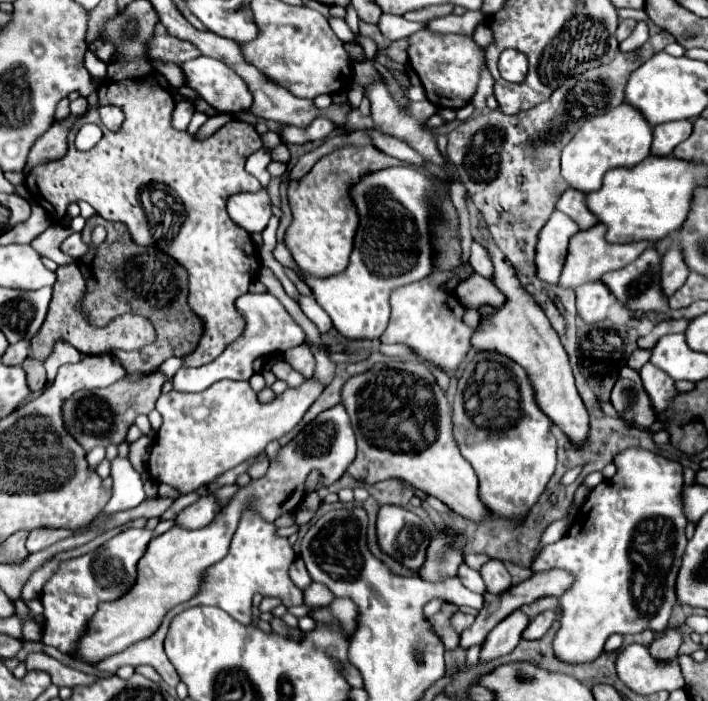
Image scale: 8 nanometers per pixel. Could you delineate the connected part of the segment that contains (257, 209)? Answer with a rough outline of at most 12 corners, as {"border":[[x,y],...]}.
{"border":[[236,193],[230,219],[248,233],[264,231],[272,215],[268,193]]}

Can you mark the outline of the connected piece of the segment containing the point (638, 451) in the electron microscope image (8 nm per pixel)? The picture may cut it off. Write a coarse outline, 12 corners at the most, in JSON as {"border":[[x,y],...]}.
{"border":[[614,457],[534,571],[566,569],[554,653],[662,631],[686,547],[684,469]]}

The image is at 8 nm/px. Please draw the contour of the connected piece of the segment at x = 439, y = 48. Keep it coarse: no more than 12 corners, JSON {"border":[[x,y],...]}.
{"border":[[410,35],[408,55],[438,107],[474,97],[486,65],[472,35]]}

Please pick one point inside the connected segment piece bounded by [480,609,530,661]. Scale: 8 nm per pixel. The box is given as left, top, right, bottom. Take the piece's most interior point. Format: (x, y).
(504, 637)

